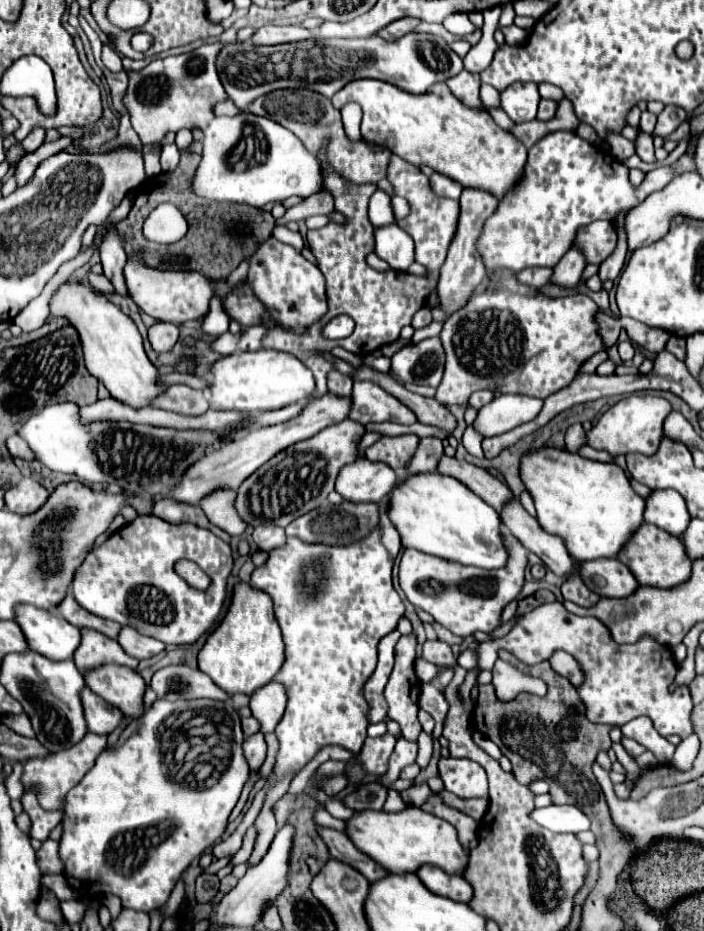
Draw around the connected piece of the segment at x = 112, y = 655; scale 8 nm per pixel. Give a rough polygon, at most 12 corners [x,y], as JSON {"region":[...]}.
{"region":[[81,631],[73,659],[87,675],[101,665],[137,667],[115,639]]}

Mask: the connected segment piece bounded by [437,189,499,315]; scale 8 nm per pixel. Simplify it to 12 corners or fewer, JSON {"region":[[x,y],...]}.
{"region":[[461,193],[461,217],[437,285],[445,315],[487,275],[475,243],[497,199]]}

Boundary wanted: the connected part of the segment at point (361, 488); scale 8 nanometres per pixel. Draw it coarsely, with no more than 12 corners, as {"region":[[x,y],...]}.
{"region":[[357,459],[339,471],[347,501],[379,503],[395,487],[387,463]]}

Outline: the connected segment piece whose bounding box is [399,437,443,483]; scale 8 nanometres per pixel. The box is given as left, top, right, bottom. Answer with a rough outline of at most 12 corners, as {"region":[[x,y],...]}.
{"region":[[423,437],[399,483],[411,475],[435,473],[443,457],[439,437]]}

